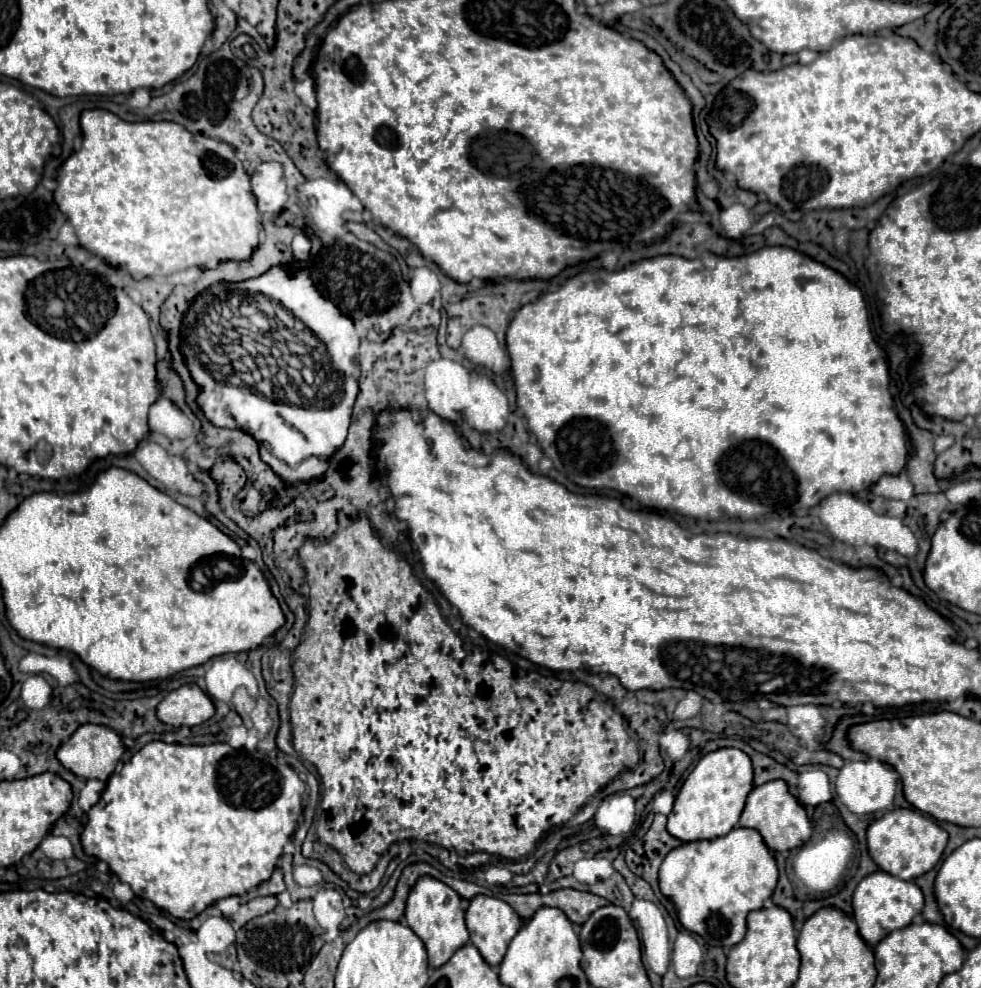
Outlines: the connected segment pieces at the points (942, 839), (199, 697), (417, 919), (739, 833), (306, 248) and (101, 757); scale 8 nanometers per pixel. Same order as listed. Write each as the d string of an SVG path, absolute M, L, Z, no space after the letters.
M893 809L867 827L867 849L873 863L897 879L911 881L931 871L947 845L947 831L915 809Z
M195 683L171 691L157 705L157 719L173 727L199 725L213 717L213 713L215 713L213 701Z
M429 875L419 877L415 885L411 887L407 905L405 905L405 919L407 919L407 925L415 931L415 935L423 941L427 955L429 955L429 967L433 969L445 965L459 947L469 943L463 899L449 885Z
M735 827L731 833L717 837L713 841L695 841L695 843L683 843L679 849L673 849L661 869L659 869L659 889L663 897L667 897L679 917L679 923L691 931L701 935L709 945L721 945L721 947L733 947L737 945L747 931L747 913L761 909L765 899L771 897L775 885L777 885L777 865L771 857L767 845L763 843L761 835L755 829Z
M303 233L293 237L291 249L293 249L293 261L295 263L309 263L309 259L311 259L311 255L309 255L311 243L309 243L309 239Z
M81 725L71 737L69 741L61 743L61 747L57 749L57 759L61 761L61 765L65 769L69 769L71 773L75 773L77 777L83 779L99 779L99 781L107 781L107 777L115 771L115 767L121 761L125 747L119 739L119 735L115 731L111 731L109 727L103 725Z

